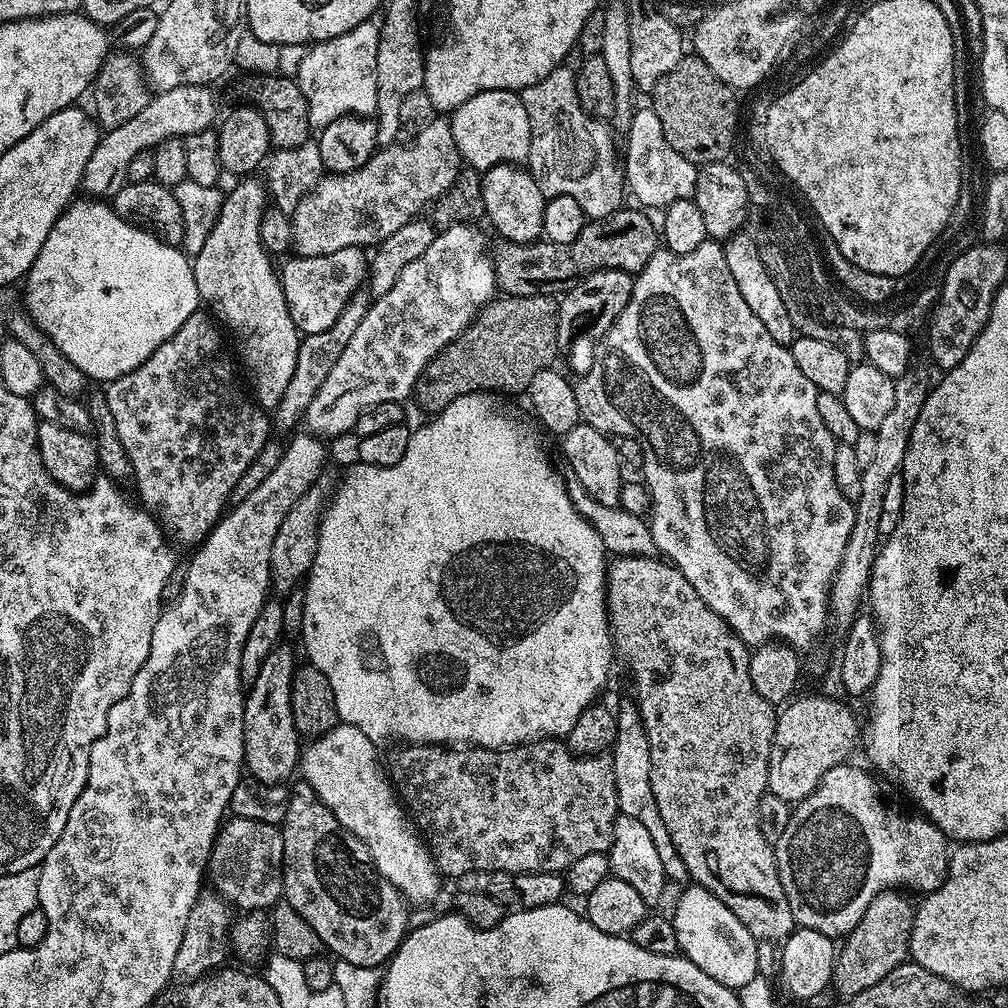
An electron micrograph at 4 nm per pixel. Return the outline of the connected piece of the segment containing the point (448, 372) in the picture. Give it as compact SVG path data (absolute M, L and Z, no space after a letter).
M501 295L485 304L476 313L469 328L454 342L446 345L433 360L428 363L426 370L416 380L414 389L414 401L427 414L441 412L454 398L470 396L473 394L493 394L499 388L506 392L527 393L530 381L534 374L538 374L544 368L551 368L557 362L558 353L558 304L550 296L506 296Z

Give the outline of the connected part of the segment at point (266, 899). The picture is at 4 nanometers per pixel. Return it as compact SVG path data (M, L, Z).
M242 817L225 819L212 844L206 872L210 884L212 880L211 887L233 907L244 912L271 909L284 894L284 843L280 828Z

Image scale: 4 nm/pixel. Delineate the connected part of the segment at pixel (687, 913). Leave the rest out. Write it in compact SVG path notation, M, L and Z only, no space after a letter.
M691 886L680 896L676 904L676 913L670 919L676 931L676 945L679 951L698 970L710 974L722 986L739 990L750 982L750 978L758 975L758 941L752 937L750 930L734 918L734 914L708 888Z

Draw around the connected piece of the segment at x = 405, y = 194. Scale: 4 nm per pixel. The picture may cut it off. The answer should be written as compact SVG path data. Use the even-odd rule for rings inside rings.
M436 118L432 120L416 136L413 144L395 142L388 147L381 147L373 152L372 157L358 170L341 172L339 174L325 174L320 181L312 187L312 191L298 202L298 206L290 213L292 222L292 248L297 257L333 254L336 250L346 247L359 247L367 249L382 243L390 234L406 226L406 222L417 219L420 212L429 207L458 178L462 167L460 152L454 142L452 125L447 119Z

